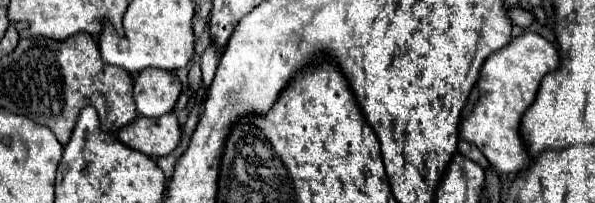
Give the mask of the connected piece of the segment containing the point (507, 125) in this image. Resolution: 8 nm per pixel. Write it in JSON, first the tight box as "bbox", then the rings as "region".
{"bbox":[460,30,560,174],"region":[[[530,30],[512,38],[504,48],[490,54],[478,78],[480,98],[460,124],[460,138],[474,144],[496,170],[510,174],[520,172],[528,164],[528,152],[524,148],[524,140],[520,138],[520,120],[528,106],[534,102],[540,80],[558,66],[560,54],[556,46]]]}

